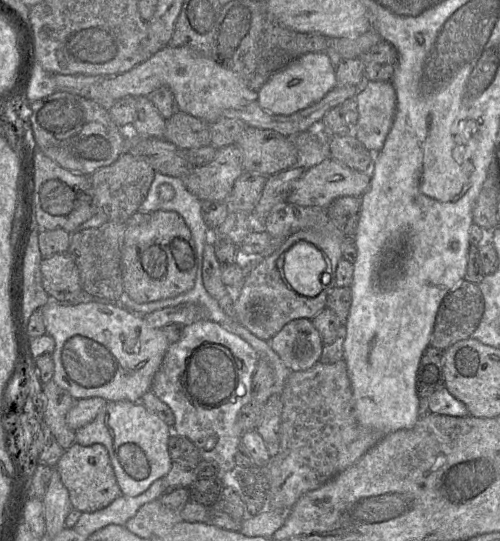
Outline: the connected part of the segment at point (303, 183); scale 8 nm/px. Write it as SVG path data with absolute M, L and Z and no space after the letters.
M327 158L306 168L303 175L293 186L287 201L300 206L327 208L333 201L343 196L362 196L371 183L370 172L354 170L338 161Z

